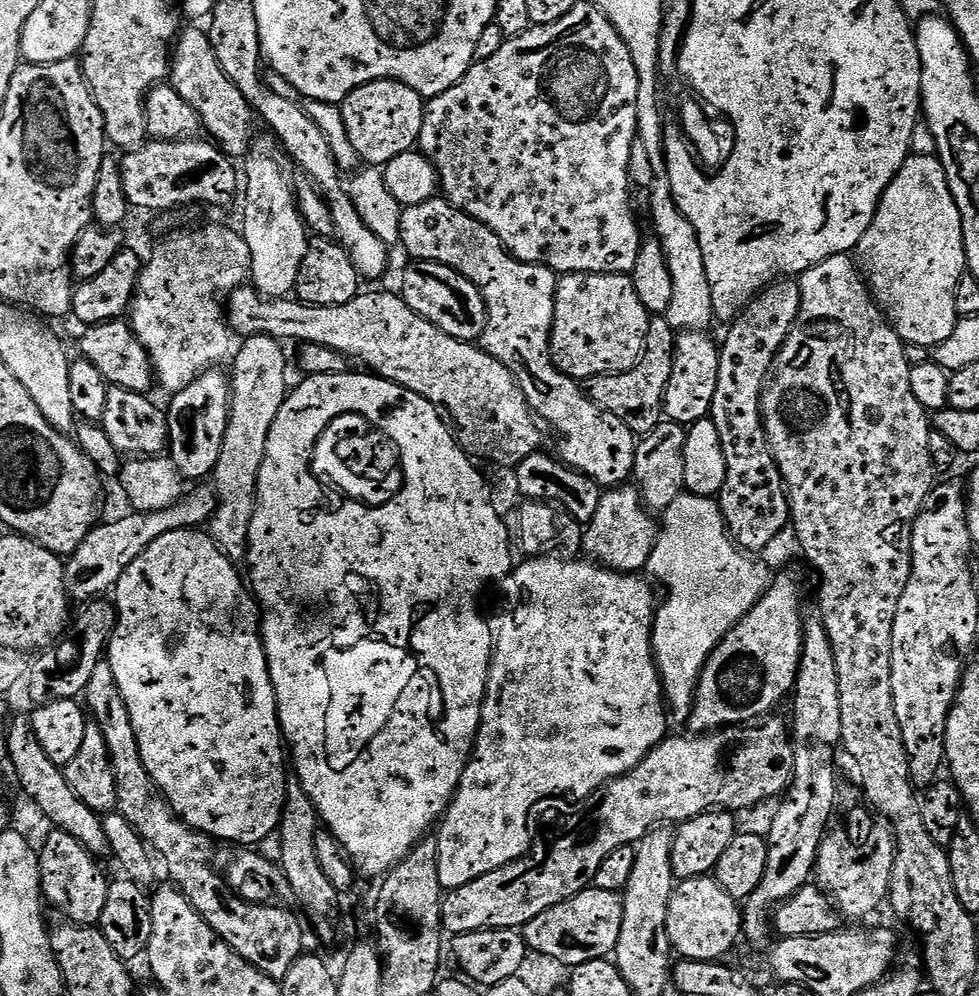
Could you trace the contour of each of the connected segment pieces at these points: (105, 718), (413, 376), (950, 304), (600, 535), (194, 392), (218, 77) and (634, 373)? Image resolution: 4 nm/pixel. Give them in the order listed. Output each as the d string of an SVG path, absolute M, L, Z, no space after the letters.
M97 670L91 682L88 683L86 693L87 707L93 716L94 722L106 738L107 748L110 750L112 769L116 778L117 811L143 837L151 849L160 854L163 865L170 860L184 858L184 852L192 840L210 841L210 836L204 832L194 831L169 806L168 801L156 791L155 784L149 777L149 772L142 762L141 752L138 750L137 736L134 734L133 724L130 722L129 710L121 696L117 684L111 674Z
M241 286L227 293L226 319L229 328L237 337L272 336L281 342L296 340L295 342L321 344L341 352L349 361L356 363L357 360L358 363L365 364L360 366L369 373L381 376L383 380L394 382L406 390L414 390L414 394L426 398L426 402L436 407L461 448L473 458L481 456L482 459L493 460L496 464L515 466L528 456L541 451L541 425L508 367L475 343L455 340L450 334L438 330L438 326L410 310L403 295L396 293L395 296L392 292L367 292L342 306L331 304L325 308L317 308L296 298L269 298L257 292L255 287Z
M909 155L908 161L886 186L870 230L862 234L854 250L854 259L873 300L888 317L892 329L905 344L917 344L932 350L954 334L956 292L952 288L952 203L956 201L948 185L946 170L935 155Z
M628 487L610 488L601 495L594 518L584 528L582 548L595 563L611 568L613 572L636 574L648 567L648 559L656 545L658 524L652 521L653 513L645 507L639 491Z
M209 370L196 377L196 381L190 386L175 393L171 397L172 405L167 405L168 417L168 447L167 455L180 475L188 482L200 482L203 476L211 477L216 470L218 454L222 454L222 442L226 438L226 426L228 425L228 409L232 407L232 390L230 380L220 370Z
M190 28L186 32L181 31L175 41L175 48L176 53L171 53L170 56L170 83L172 88L178 90L178 94L182 94L182 98L186 98L186 102L190 102L190 106L194 106L194 110L200 116L203 131L209 132L207 135L219 145L223 152L233 158L247 157L250 152L248 143L252 140L254 113L238 87L234 86L234 82L223 73L222 67L219 66L215 57L215 52L211 48L211 43L208 41L207 31L200 30L199 32L196 28Z
M664 318L648 321L648 347L644 357L630 370L615 372L609 376L593 376L587 381L586 391L602 410L614 414L621 422L626 422L630 430L637 434L647 434L658 427L664 416L664 395L672 373L672 353L674 351L674 330Z

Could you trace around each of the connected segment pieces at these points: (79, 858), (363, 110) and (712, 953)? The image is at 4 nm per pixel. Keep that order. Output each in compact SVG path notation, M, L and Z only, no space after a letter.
M54 830L46 840L39 853L41 870L41 890L43 899L53 904L64 915L63 919L70 924L81 926L99 925L102 910L106 910L106 894L110 876L100 869L101 861L78 842L78 838L70 838L70 834Z
M375 80L351 92L339 109L346 134L361 161L368 166L383 166L398 154L413 151L420 139L425 103L425 97L396 80Z
M711 875L679 881L673 887L672 897L668 903L668 941L672 943L673 953L686 960L711 960L720 962L742 936L742 908L730 896L717 879Z

